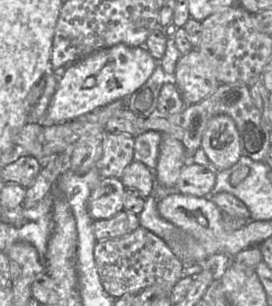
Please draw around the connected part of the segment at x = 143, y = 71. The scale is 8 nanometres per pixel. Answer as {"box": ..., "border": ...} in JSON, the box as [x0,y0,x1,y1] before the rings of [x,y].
{"box":[37,44,157,127],"border":[[[126,44],[114,45],[72,63],[66,66],[45,117],[37,123],[43,127],[63,124],[117,99],[129,98],[146,83],[157,63],[145,46],[131,47]]]}

